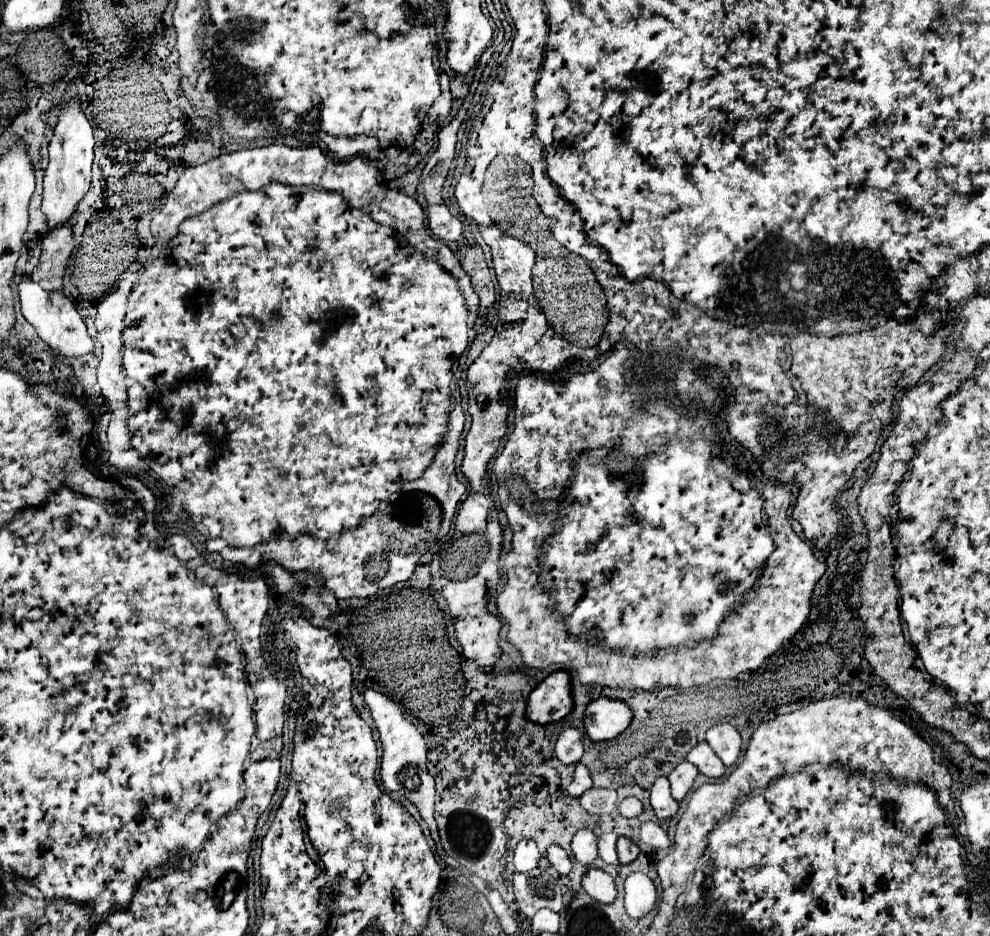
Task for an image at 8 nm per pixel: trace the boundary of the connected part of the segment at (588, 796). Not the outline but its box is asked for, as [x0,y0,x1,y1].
[579,788,617,816]

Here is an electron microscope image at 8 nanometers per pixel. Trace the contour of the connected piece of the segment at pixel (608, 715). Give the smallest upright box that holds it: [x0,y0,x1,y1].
[583,698,633,742]

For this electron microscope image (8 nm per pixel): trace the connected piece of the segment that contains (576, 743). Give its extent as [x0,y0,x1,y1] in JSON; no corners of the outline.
[555,728,583,764]

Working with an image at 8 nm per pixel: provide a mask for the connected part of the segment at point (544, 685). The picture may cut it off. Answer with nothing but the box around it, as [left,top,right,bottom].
[525,670,573,724]

